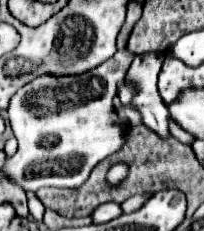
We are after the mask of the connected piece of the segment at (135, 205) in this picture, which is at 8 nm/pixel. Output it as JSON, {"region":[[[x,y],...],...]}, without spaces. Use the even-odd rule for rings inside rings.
{"region":[[[134,195],[134,197],[130,197],[130,199],[126,199],[122,205],[120,205],[120,209],[122,209],[122,213],[132,213],[132,211],[136,211],[136,209],[140,209],[142,205],[144,205],[144,201],[148,199],[150,195]]]}

